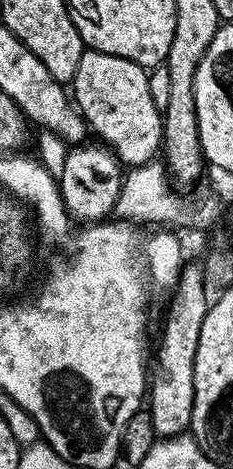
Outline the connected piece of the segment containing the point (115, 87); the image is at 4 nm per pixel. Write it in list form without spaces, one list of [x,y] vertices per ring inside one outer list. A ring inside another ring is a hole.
[[[86,48],[71,82],[71,97],[86,126],[102,137],[98,138],[117,154],[122,166],[145,165],[158,156],[163,145],[163,113],[151,103],[148,72],[131,59]]]

